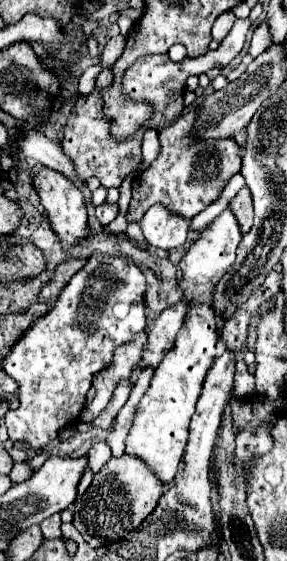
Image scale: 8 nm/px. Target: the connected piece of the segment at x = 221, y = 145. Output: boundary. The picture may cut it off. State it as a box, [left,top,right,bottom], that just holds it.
[126,112,240,222]

